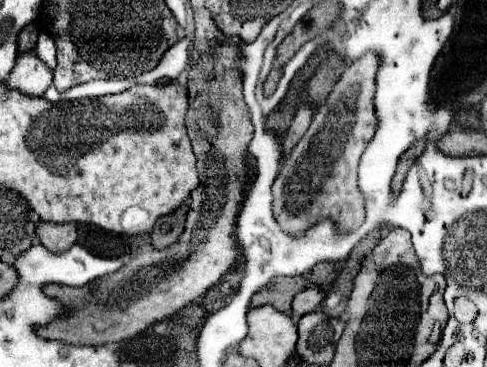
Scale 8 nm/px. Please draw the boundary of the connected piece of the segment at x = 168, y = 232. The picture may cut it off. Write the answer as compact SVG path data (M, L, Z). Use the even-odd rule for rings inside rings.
M181 205L177 211L161 217L155 223L151 231L151 243L155 249L167 249L181 237L185 227L185 215L187 215L187 205Z

